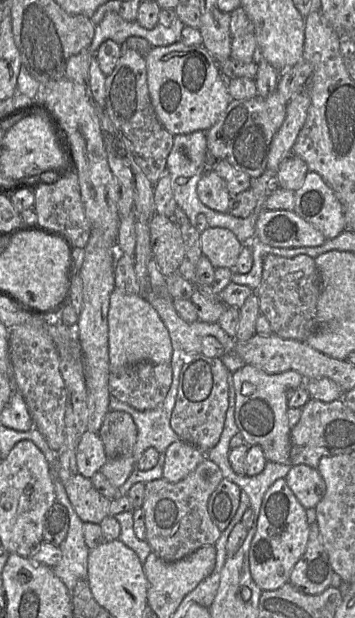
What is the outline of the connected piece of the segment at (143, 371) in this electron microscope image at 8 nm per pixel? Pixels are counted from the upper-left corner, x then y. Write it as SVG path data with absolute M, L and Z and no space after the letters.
M139 362L109 374L109 392L121 402L140 410L151 410L165 399L172 385L170 364Z

